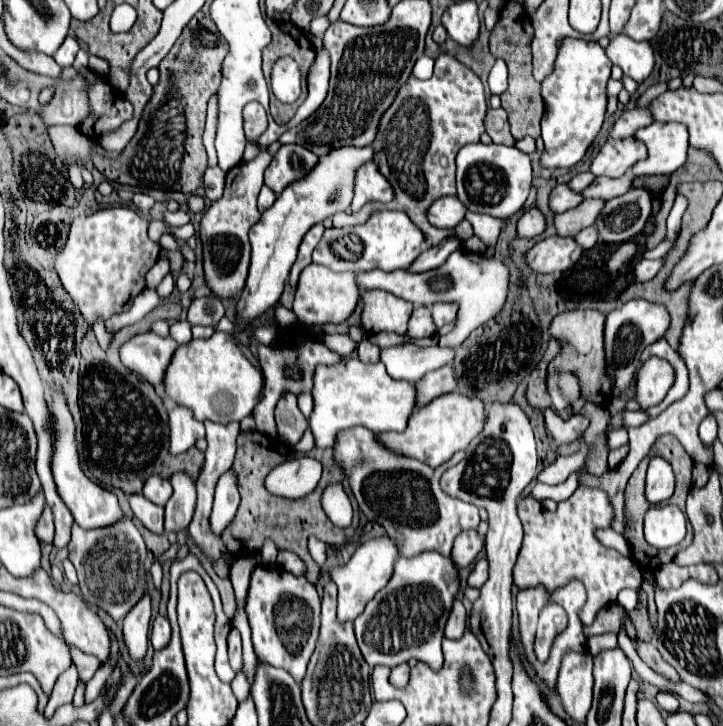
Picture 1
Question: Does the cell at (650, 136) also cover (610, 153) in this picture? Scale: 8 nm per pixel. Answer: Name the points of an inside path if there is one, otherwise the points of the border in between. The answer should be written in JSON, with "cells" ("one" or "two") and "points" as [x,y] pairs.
{"cells":"two","points":[[629,172],[637,160],[645,159],[646,154],[644,143],[637,142],[637,139],[633,137]]}

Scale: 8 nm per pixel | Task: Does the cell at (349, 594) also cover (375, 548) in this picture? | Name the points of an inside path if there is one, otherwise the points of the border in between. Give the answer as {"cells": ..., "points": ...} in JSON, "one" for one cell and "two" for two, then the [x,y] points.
{"cells":"one","points":[[372,570]]}

